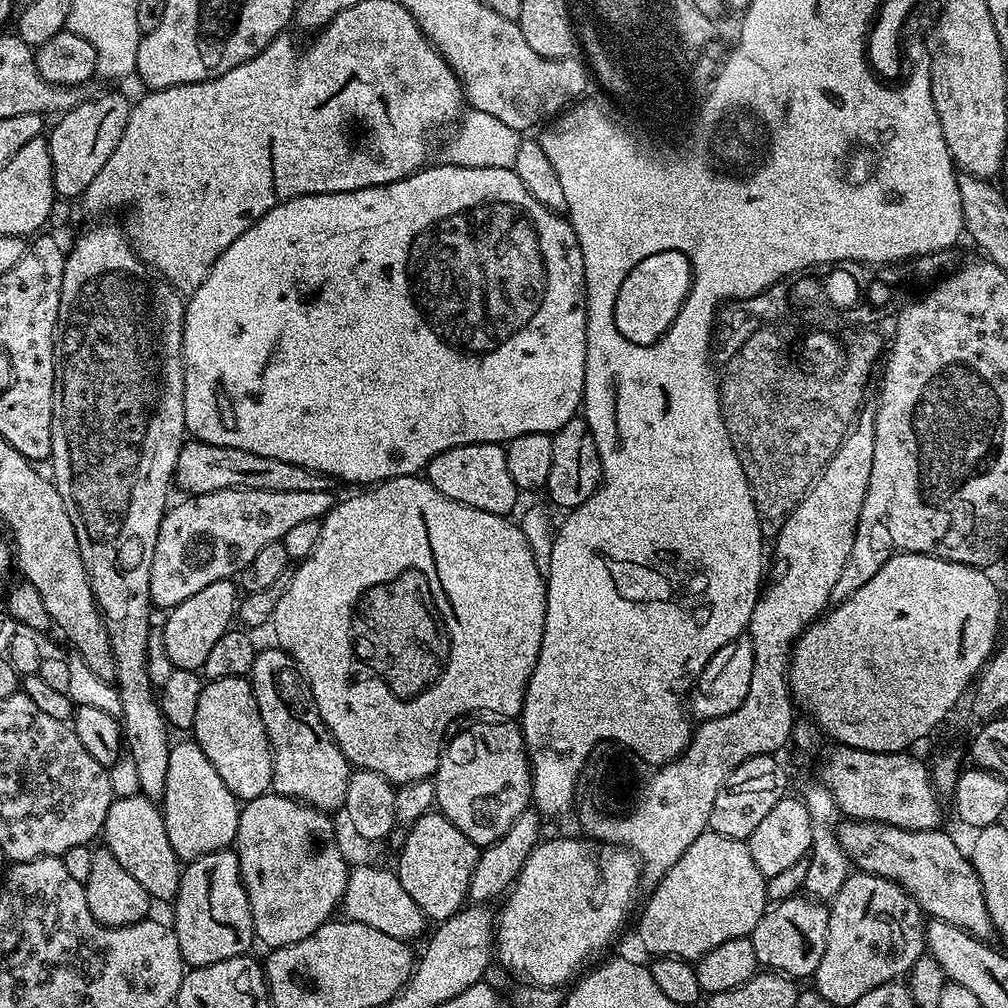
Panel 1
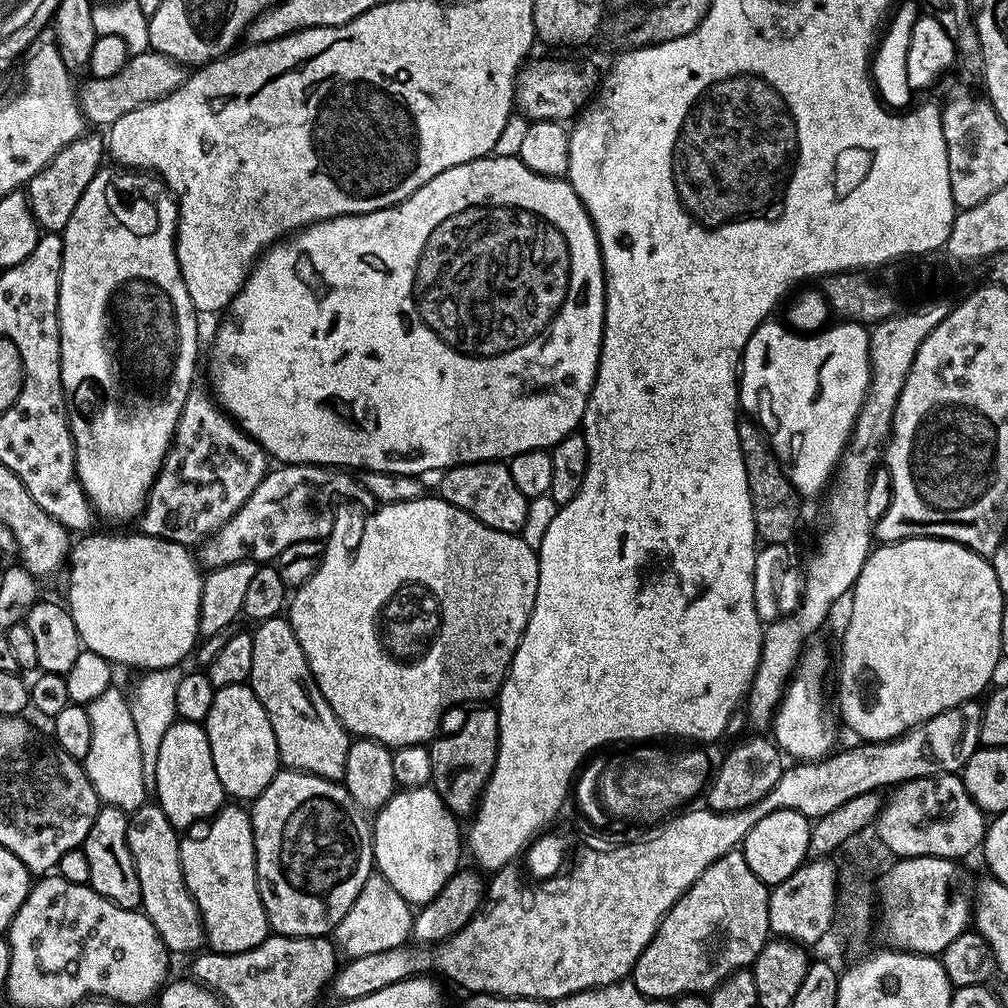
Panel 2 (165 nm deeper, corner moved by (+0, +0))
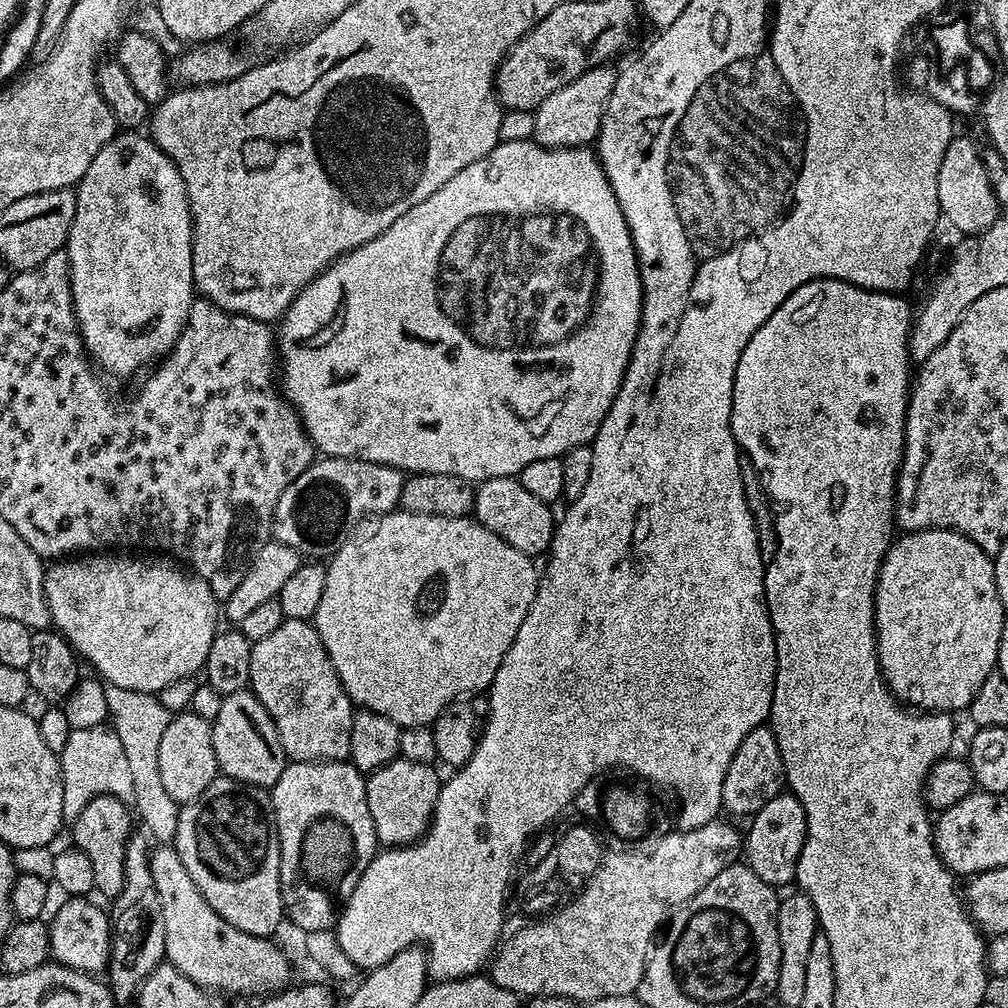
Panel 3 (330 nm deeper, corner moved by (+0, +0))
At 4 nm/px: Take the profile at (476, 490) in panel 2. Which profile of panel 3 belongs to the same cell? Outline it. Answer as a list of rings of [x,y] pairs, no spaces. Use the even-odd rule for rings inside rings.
[[[503,476],[502,478],[490,478],[479,481],[475,485],[476,501],[472,507],[474,518],[486,530],[498,534],[514,550],[522,550],[522,554],[533,558],[540,558],[547,553],[552,545],[552,530],[554,527],[553,509],[549,505],[543,504],[526,486],[520,484],[519,479],[514,476]]]

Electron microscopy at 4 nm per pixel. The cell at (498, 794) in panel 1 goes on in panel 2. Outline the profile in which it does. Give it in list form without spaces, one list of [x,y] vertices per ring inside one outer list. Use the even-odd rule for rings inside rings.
[[[476,706],[464,720],[464,725],[449,736],[440,734],[431,741],[432,779],[431,787],[446,802],[457,817],[464,818],[475,813],[480,795],[492,776],[496,755],[500,746],[500,713],[495,707]]]

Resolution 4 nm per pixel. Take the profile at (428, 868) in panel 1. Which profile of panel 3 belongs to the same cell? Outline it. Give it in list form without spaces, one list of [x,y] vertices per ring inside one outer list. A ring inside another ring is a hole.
[[[397,758],[365,779],[370,818],[374,822],[376,839],[384,846],[415,844],[428,831],[438,802],[442,776],[431,764]]]

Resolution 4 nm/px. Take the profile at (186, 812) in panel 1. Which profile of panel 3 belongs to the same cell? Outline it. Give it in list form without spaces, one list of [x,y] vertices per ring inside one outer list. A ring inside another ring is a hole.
[[[190,710],[173,715],[158,746],[158,774],[170,798],[174,798],[177,804],[183,806],[199,798],[218,775],[211,723],[198,718]]]

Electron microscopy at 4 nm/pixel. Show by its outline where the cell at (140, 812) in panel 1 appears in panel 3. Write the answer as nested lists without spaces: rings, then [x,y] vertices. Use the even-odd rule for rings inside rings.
[[[160,844],[150,852],[150,874],[154,874],[154,890],[158,890],[158,902],[162,906],[162,922],[166,930],[167,963],[172,964],[186,978],[190,978],[200,988],[232,996],[252,996],[263,998],[269,994],[283,992],[293,983],[292,966],[286,955],[278,948],[275,941],[267,936],[246,934],[246,930],[238,930],[238,926],[230,926],[226,918],[222,918],[206,902],[206,898],[194,886],[194,878],[186,874],[186,866],[182,866],[182,858],[178,858],[178,850],[172,844]]]

